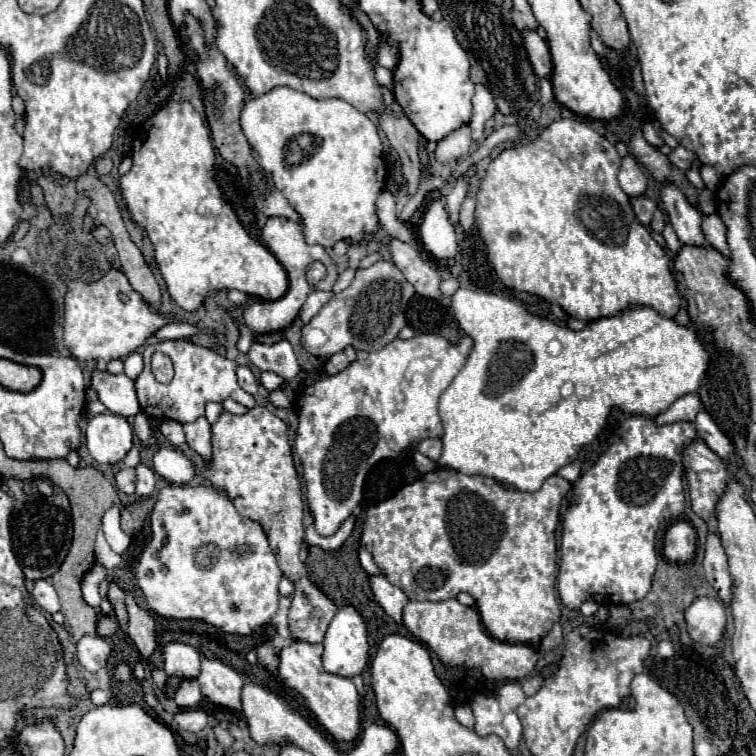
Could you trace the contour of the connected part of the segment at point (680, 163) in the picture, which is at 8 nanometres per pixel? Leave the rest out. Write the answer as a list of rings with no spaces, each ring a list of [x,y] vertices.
[[[684,147],[674,149],[674,151],[670,153],[670,157],[668,157],[670,163],[676,165],[676,167],[680,167],[680,169],[690,169],[694,158],[695,154],[692,153],[692,151],[688,151],[688,149],[684,149]]]

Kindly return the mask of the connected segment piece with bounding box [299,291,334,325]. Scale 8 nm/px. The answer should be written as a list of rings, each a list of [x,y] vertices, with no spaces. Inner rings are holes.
[[[318,291],[318,293],[310,293],[306,303],[302,305],[299,318],[304,325],[308,324],[312,317],[322,309],[322,305],[326,305],[332,299],[332,291]]]

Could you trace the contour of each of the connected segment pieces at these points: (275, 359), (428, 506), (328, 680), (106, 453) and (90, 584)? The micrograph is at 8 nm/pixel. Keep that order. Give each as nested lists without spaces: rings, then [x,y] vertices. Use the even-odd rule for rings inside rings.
[[[286,339],[274,345],[254,343],[248,355],[250,355],[250,361],[262,371],[274,371],[286,379],[292,379],[300,373],[300,365],[296,361],[294,349]]]
[[[440,467],[436,471],[430,471],[430,473],[422,475],[414,483],[402,487],[394,497],[370,507],[366,523],[364,523],[364,531],[362,531],[362,541],[368,547],[368,551],[372,553],[380,571],[386,575],[386,579],[392,585],[400,587],[406,593],[408,599],[414,599],[414,601],[444,601],[444,599],[456,597],[460,591],[466,591],[476,599],[476,607],[482,615],[482,623],[486,625],[488,633],[494,639],[510,641],[510,643],[538,645],[546,637],[546,633],[552,629],[552,625],[556,621],[560,621],[560,607],[556,603],[556,571],[558,571],[558,565],[556,565],[556,529],[560,525],[560,503],[562,503],[562,499],[566,497],[568,491],[570,491],[570,483],[566,479],[562,479],[560,475],[552,475],[550,479],[546,479],[546,483],[542,485],[540,491],[522,493],[522,491],[504,489],[498,481],[488,479],[488,477],[464,475],[460,471]]]
[[[292,641],[280,651],[280,677],[282,681],[298,691],[306,701],[310,711],[316,715],[318,723],[334,737],[336,741],[353,741],[361,730],[360,695],[350,679],[328,675],[320,663],[322,643],[306,643],[306,641]]]
[[[96,415],[88,419],[86,445],[98,463],[118,463],[132,449],[132,427],[122,415]]]
[[[94,565],[82,579],[82,593],[84,593],[84,599],[86,603],[90,603],[92,607],[100,607],[100,591],[98,591],[98,585],[100,581],[104,581],[108,575],[106,575],[106,569],[102,565]]]

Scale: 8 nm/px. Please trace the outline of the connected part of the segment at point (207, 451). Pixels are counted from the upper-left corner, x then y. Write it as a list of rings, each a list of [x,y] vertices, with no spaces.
[[[206,417],[196,419],[196,423],[186,423],[184,425],[184,433],[186,433],[186,441],[188,445],[200,453],[200,457],[210,463],[212,461],[212,433],[210,433],[210,423],[206,421]]]

